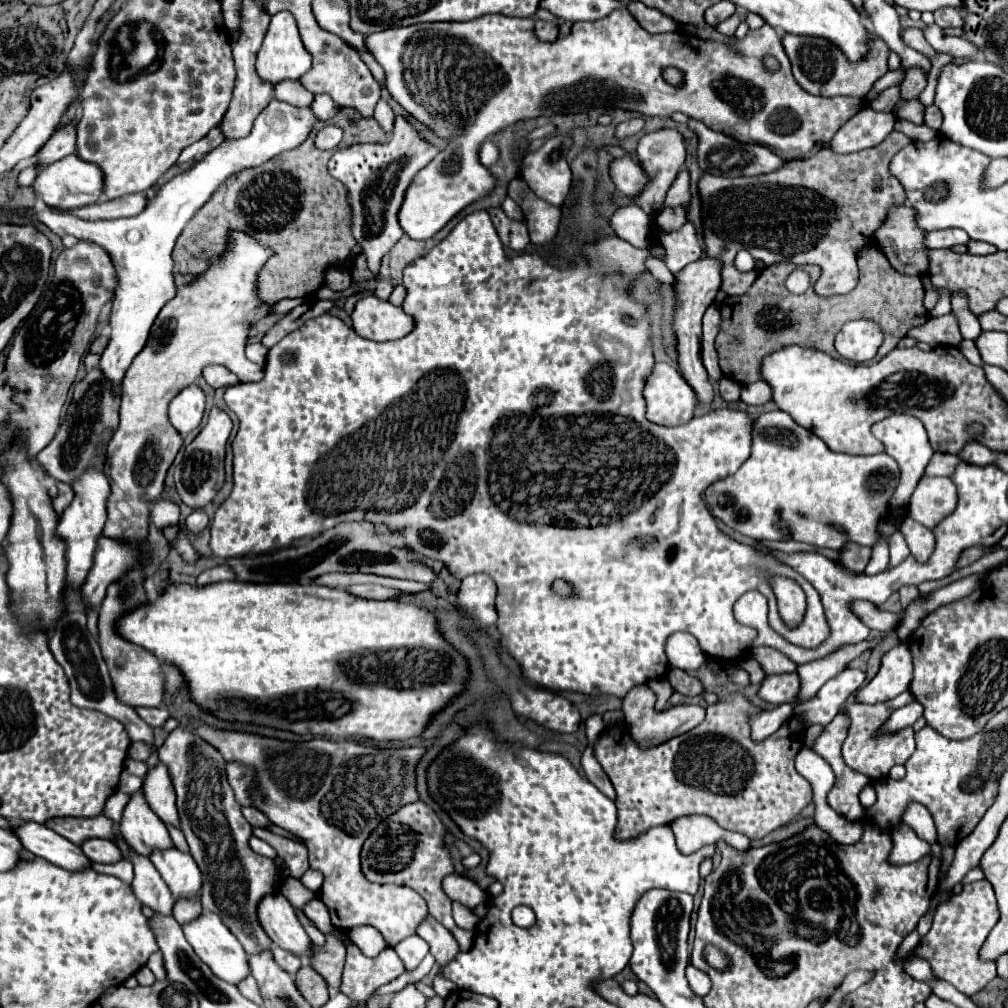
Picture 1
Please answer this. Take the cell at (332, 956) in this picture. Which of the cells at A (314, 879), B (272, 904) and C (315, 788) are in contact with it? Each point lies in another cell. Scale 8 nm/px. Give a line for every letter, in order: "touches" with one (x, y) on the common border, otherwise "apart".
A: apart
B: touches (313, 953)
C: touches (339, 929)

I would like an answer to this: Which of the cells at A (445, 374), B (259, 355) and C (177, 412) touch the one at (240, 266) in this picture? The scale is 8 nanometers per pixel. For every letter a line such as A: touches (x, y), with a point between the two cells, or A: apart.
A: touches (255, 381)
B: touches (249, 359)
C: touches (168, 410)

